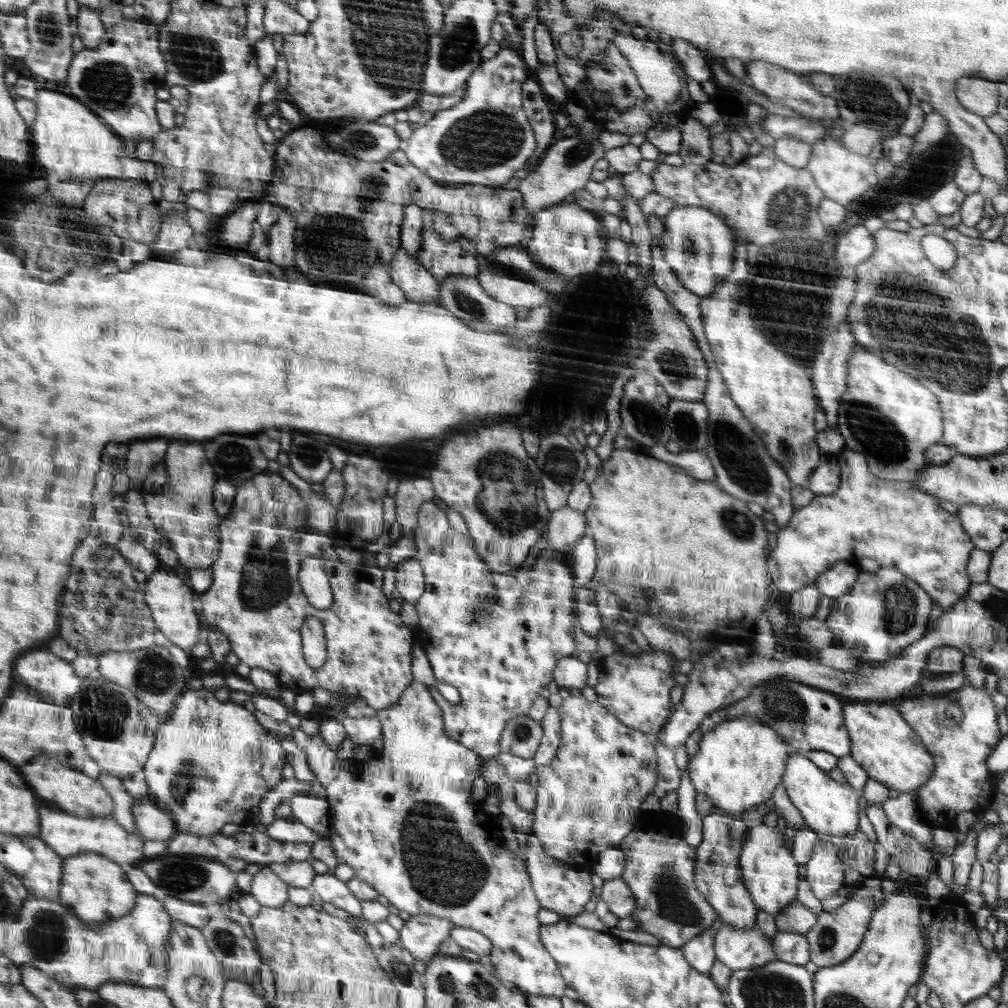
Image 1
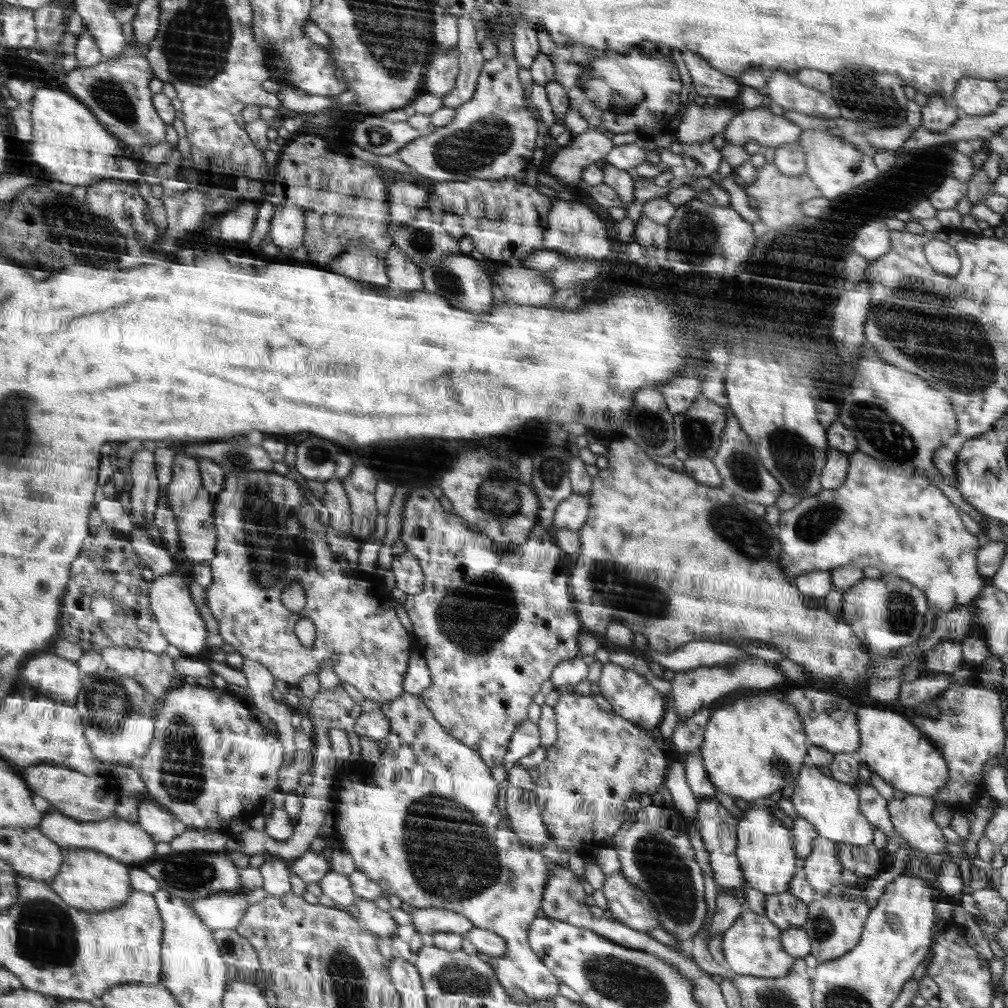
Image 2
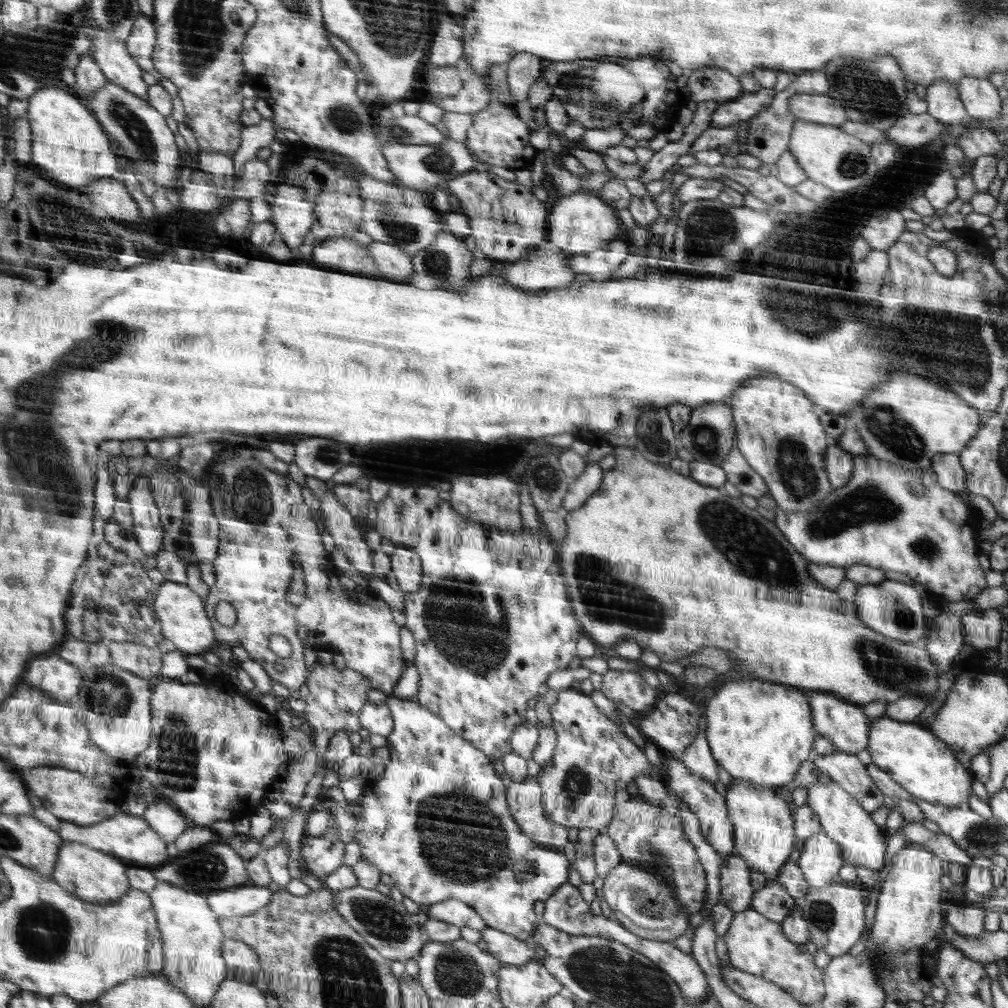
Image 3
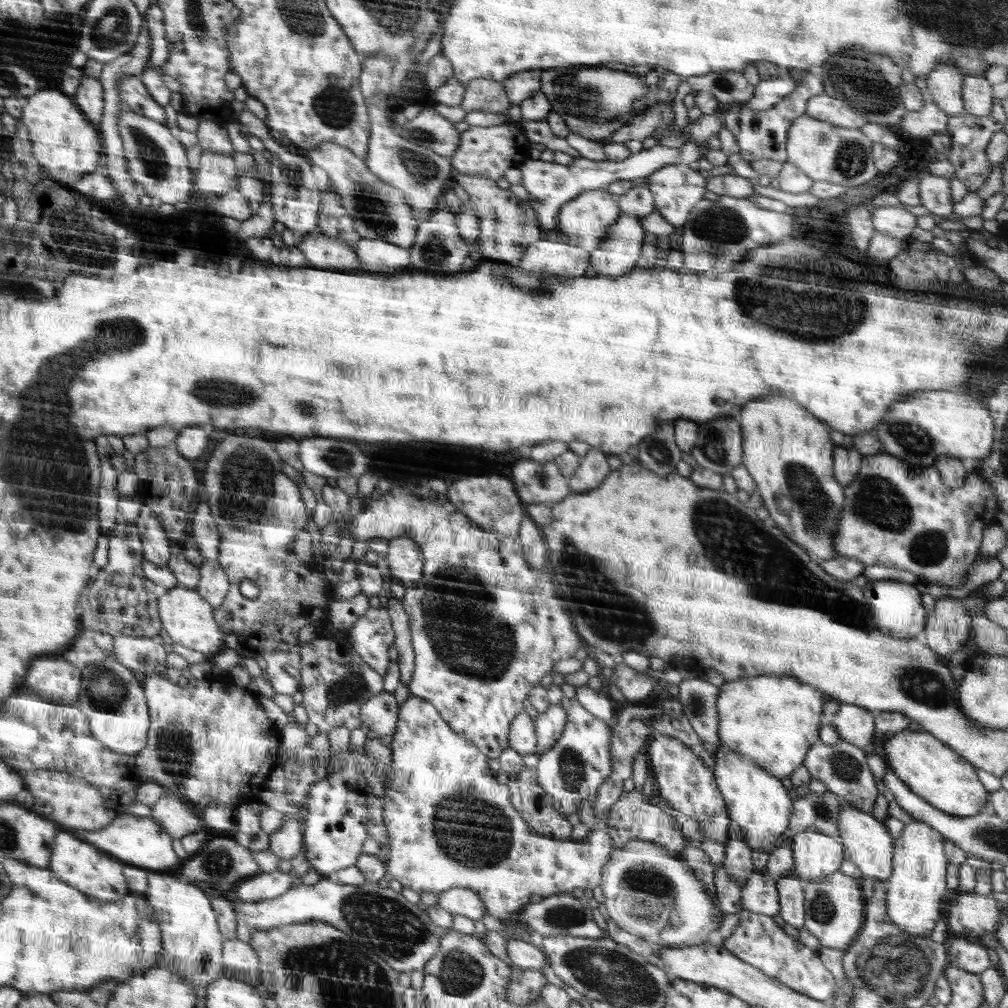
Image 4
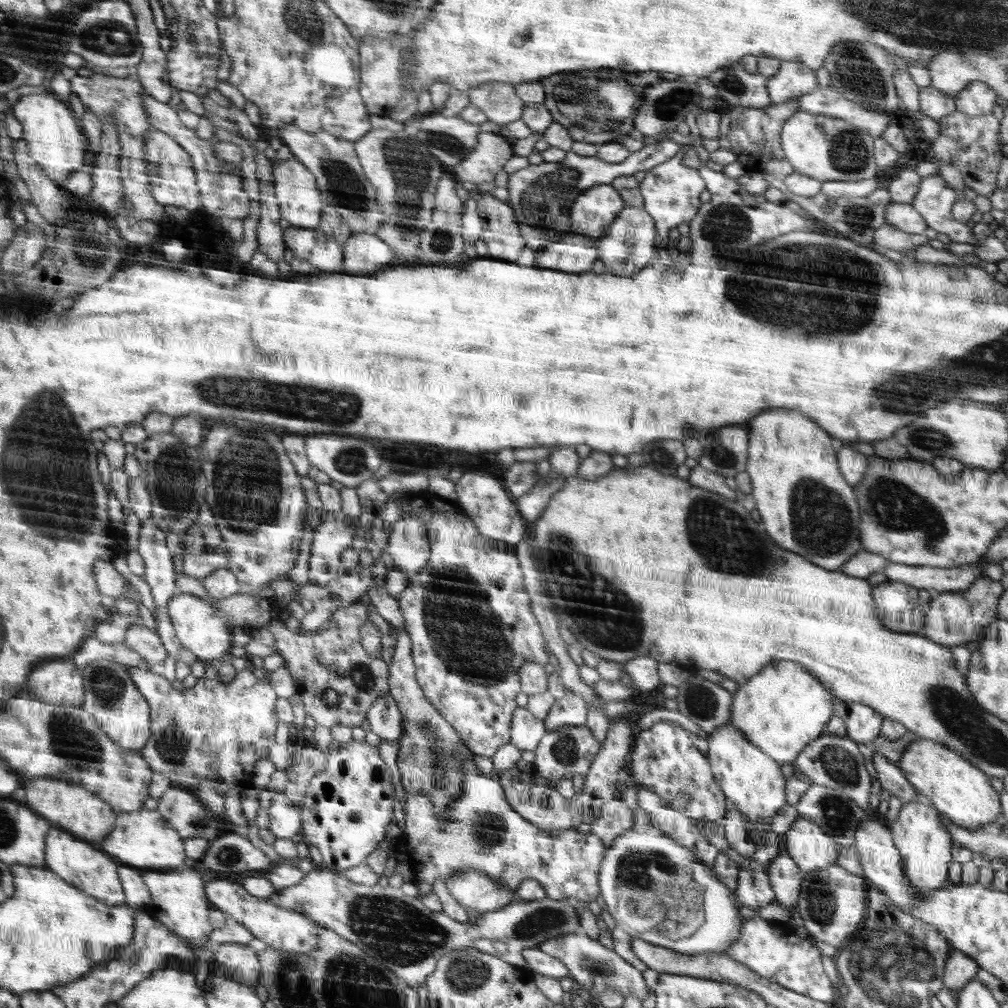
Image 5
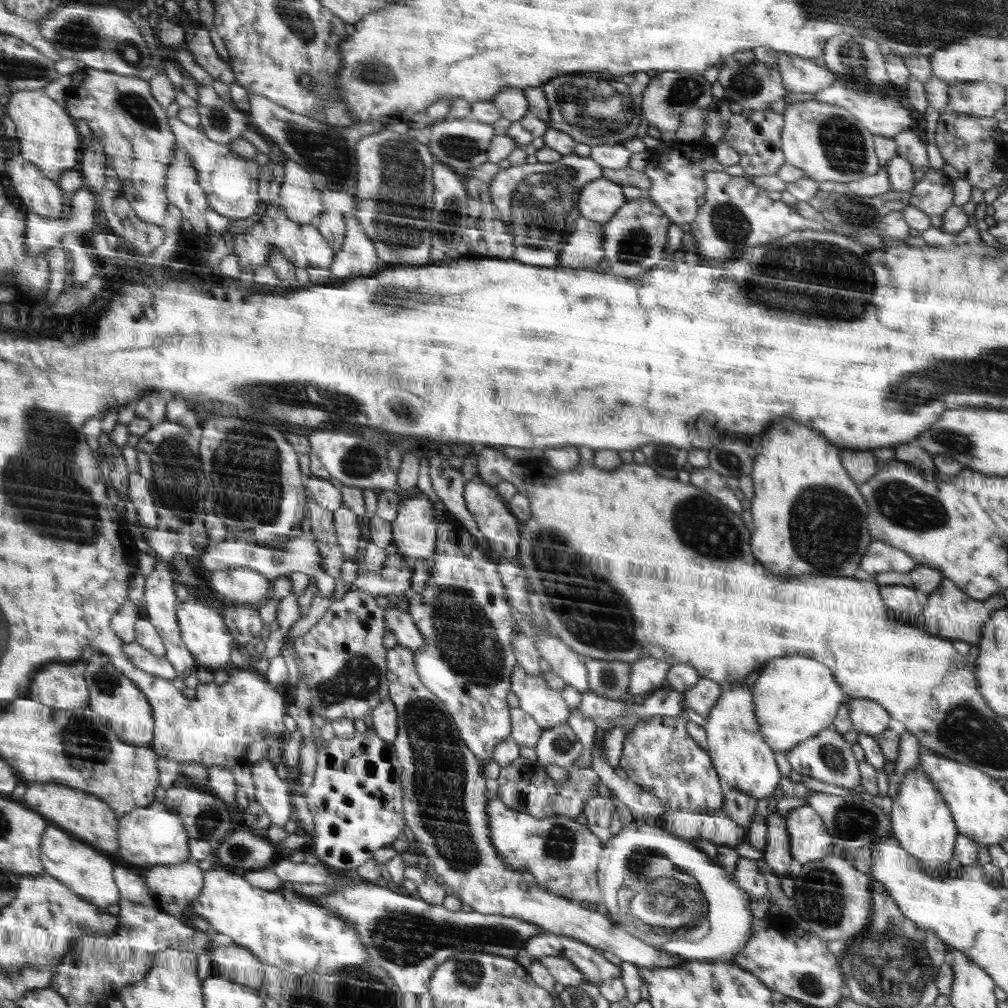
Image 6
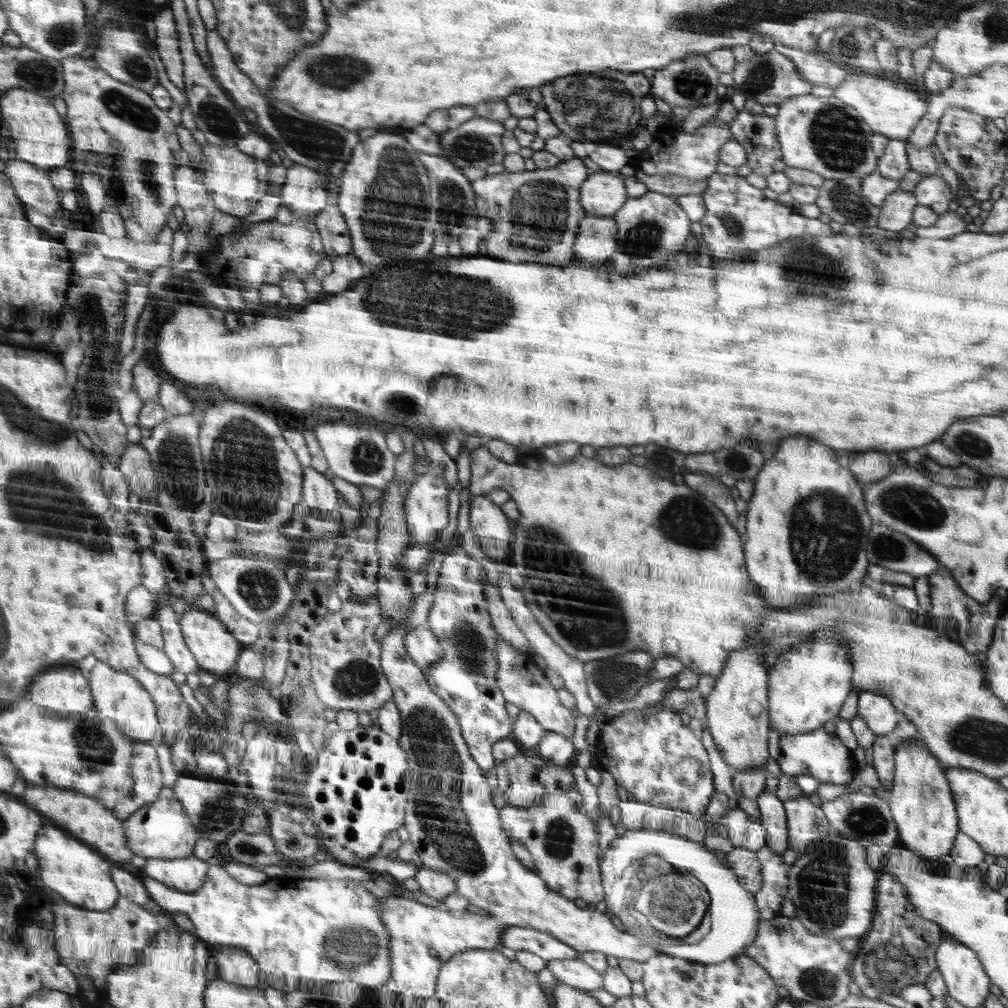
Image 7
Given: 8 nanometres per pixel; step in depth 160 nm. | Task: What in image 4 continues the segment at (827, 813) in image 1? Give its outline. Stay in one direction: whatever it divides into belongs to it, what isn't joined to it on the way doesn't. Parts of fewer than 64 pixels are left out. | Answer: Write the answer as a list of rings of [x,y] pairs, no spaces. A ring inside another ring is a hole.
[[[843,804],[838,817],[839,839],[845,842],[846,858],[859,868],[861,877],[876,878],[886,882],[890,877],[893,862],[893,838],[884,820],[878,820],[856,806]]]

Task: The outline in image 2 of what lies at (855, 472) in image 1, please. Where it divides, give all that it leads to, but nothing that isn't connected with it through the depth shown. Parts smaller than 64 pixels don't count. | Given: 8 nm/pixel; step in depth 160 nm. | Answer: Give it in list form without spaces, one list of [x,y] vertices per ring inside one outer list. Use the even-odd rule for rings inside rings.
[[[857,451],[850,454],[848,458],[848,470],[845,481],[838,487],[832,490],[821,489],[815,497],[808,497],[802,499],[801,502],[796,504],[794,508],[788,511],[780,511],[780,523],[778,524],[778,538],[781,541],[781,565],[785,571],[786,578],[790,578],[794,581],[796,577],[802,573],[809,573],[813,570],[827,570],[831,571],[839,566],[855,566],[856,568],[866,568],[866,566],[874,566],[878,568],[882,573],[886,575],[902,577],[906,579],[910,584],[913,584],[916,588],[922,590],[927,598],[927,607],[931,613],[949,613],[951,610],[957,609],[958,606],[967,605],[972,602],[974,598],[981,593],[981,590],[985,587],[989,581],[984,578],[977,567],[977,552],[981,547],[979,536],[970,534],[966,530],[958,509],[952,502],[942,493],[940,488],[936,487],[930,482],[930,479],[924,474],[915,474],[910,476],[902,476],[898,472],[890,472],[890,470],[884,470],[882,464],[874,458],[870,458],[866,454]]]

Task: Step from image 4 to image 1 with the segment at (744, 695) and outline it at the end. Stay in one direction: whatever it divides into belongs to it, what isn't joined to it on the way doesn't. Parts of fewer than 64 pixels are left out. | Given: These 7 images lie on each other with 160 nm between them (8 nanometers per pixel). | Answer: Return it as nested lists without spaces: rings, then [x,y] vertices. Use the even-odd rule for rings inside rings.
[[[746,716],[730,719],[720,723],[716,729],[708,733],[694,731],[689,740],[686,740],[687,768],[681,772],[681,781],[675,793],[678,794],[678,812],[680,818],[686,824],[686,834],[684,842],[692,848],[697,848],[703,839],[703,819],[696,810],[696,791],[705,794],[714,806],[714,810],[722,811],[727,815],[736,817],[742,816],[744,810],[754,808],[756,804],[768,800],[773,796],[772,792],[781,784],[782,777],[785,776],[786,765],[788,764],[788,742],[778,734],[770,725],[762,722],[758,717]]]

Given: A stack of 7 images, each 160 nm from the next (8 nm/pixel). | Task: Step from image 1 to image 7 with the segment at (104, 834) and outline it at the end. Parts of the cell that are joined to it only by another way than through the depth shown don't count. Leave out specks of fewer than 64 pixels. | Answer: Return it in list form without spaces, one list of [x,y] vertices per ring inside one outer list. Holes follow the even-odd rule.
[[[171,788],[162,789],[156,801],[144,805],[124,822],[126,822],[124,827],[129,849],[135,856],[140,856],[144,860],[192,857],[192,850],[196,848],[197,829]]]

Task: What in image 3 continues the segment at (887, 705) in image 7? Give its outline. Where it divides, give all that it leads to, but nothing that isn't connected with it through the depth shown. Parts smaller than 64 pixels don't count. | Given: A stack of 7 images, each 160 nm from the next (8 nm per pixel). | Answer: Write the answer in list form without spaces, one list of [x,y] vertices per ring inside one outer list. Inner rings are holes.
[[[812,692],[810,704],[813,709],[813,725],[820,736],[829,738],[834,743],[836,752],[858,753],[867,748],[870,721],[862,706],[827,692]]]

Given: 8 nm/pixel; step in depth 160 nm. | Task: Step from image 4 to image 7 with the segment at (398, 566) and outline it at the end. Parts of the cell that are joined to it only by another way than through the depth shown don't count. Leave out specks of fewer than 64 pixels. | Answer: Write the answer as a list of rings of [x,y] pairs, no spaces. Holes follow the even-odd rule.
[[[432,472],[418,477],[410,486],[405,500],[405,522],[409,526],[412,544],[426,544],[436,538],[436,532],[448,524],[447,482]]]

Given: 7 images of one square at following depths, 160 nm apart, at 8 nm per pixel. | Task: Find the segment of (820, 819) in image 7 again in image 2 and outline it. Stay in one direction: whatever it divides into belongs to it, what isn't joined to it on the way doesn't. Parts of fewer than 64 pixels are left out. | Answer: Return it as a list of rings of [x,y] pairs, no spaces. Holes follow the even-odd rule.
[[[820,836],[814,839],[811,853],[801,860],[801,866],[816,899],[828,896],[828,892],[839,884],[843,865],[837,854],[837,843]]]

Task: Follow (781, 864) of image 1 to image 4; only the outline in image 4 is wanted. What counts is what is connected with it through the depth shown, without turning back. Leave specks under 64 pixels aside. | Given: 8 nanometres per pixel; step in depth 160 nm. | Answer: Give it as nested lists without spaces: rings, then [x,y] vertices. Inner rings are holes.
[[[717,745],[715,750],[714,774],[717,786],[725,795],[730,818],[735,826],[744,832],[743,839],[751,850],[765,853],[776,852],[784,841],[784,830],[788,828],[788,816],[792,816],[792,798],[788,796],[782,782],[765,767],[760,766],[743,754],[737,753],[724,745]]]

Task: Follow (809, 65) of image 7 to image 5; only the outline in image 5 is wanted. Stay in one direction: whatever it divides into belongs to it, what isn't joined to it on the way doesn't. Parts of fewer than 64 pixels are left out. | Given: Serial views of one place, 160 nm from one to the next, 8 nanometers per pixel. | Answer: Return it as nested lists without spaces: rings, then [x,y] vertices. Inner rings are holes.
[[[781,61],[778,72],[767,79],[771,102],[786,102],[816,90],[819,85],[814,71],[796,61]]]

